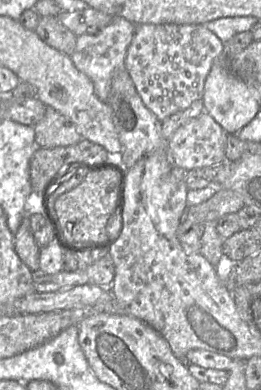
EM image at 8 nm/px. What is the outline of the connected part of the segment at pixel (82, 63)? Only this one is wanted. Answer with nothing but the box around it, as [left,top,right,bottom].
[70,17,135,101]

